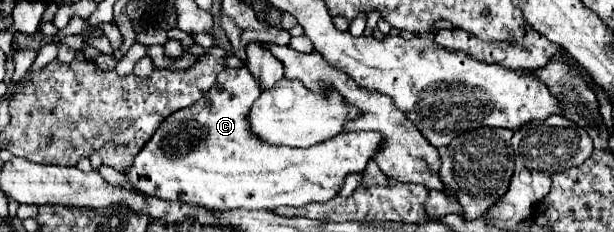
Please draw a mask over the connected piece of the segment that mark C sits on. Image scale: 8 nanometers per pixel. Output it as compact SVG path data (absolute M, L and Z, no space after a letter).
M225 68L201 102L177 110L175 114L171 114L171 118L167 118L159 126L159 130L153 134L147 146L143 146L143 150L135 156L133 166L123 172L127 182L139 192L165 200L183 200L211 210L231 210L231 208L275 210L279 206L305 206L309 202L331 200L341 190L345 176L349 172L363 172L369 158L373 158L375 150L381 144L377 132L343 132L327 142L319 142L309 148L263 144L261 140L255 138L247 122L247 112L251 104L259 98L259 94L261 94L259 82L255 82L253 74L247 68L239 70Z

